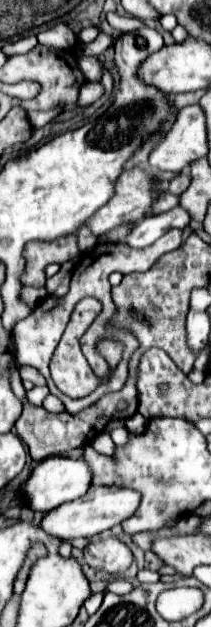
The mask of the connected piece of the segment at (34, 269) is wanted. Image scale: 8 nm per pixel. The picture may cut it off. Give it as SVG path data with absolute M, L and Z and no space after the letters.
M65 236L55 242L29 242L23 248L25 270L21 274L21 284L43 286L45 284L45 266L63 264L73 260L79 254L77 236Z

